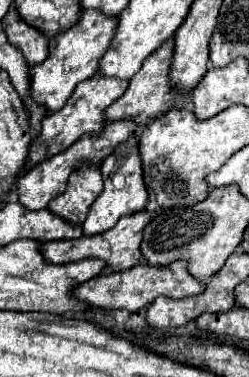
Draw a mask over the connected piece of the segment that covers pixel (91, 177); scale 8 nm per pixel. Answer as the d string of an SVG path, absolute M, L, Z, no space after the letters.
M82 166L68 178L66 192L50 200L48 210L74 226L82 226L92 202L100 196L100 192L102 192L100 168Z

